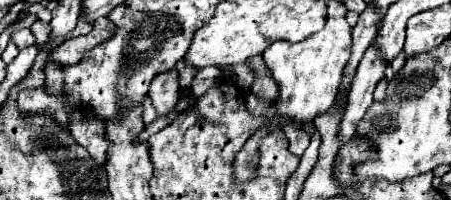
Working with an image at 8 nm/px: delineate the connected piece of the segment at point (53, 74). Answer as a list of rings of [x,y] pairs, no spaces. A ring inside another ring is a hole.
[[[48,64],[46,66],[46,90],[54,92],[54,94],[60,94],[62,90],[62,80],[64,80],[64,72],[62,72],[62,66],[56,66],[56,64]]]

